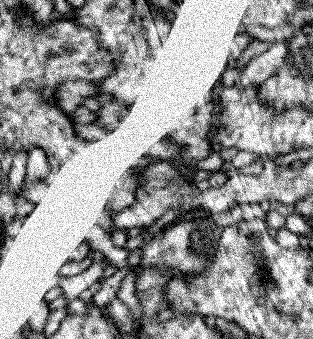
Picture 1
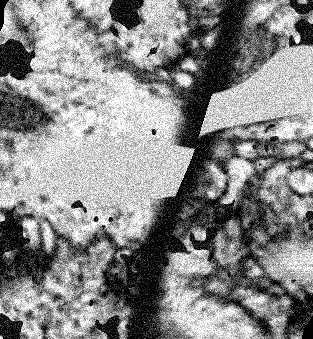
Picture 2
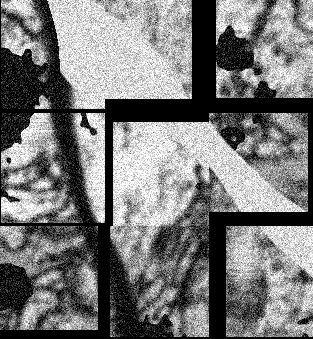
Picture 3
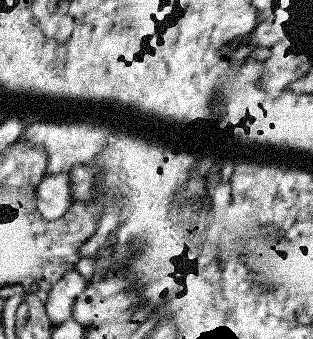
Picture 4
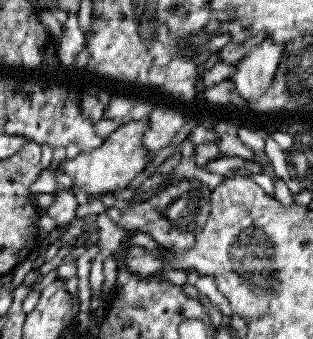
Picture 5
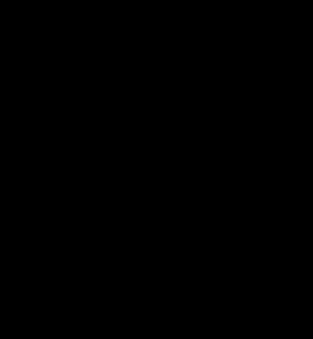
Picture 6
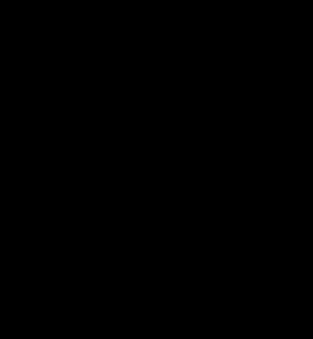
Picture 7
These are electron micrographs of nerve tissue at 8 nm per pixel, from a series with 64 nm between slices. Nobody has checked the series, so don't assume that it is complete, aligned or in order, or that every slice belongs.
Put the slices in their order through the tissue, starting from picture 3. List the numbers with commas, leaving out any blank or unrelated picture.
3, 4, 2, 5, 1

